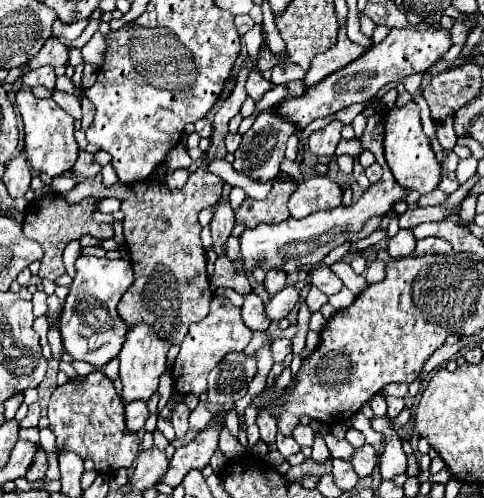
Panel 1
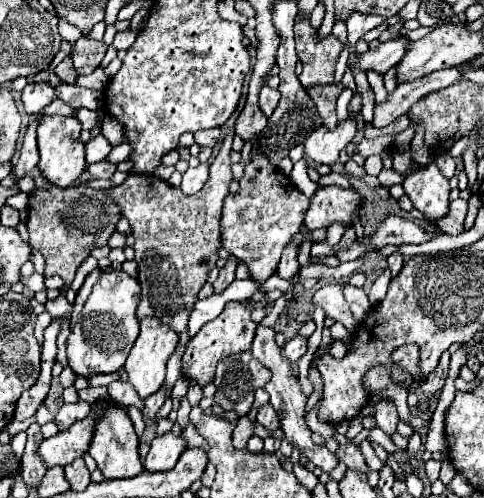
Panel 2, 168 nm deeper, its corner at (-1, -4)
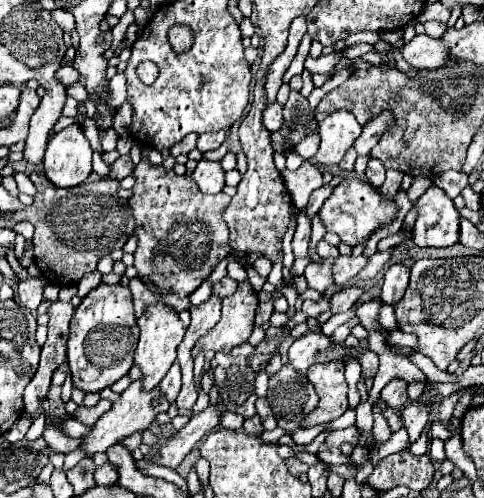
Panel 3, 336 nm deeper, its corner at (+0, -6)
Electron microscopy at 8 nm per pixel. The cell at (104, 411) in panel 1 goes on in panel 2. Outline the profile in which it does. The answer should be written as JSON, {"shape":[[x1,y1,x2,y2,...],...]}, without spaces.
{"shape":[[105,398,93,404,93,414,99,414,99,422,95,422,95,436,91,440,87,454,91,454,91,458,97,462,103,476,109,480,109,478,131,478,141,474,143,464,139,458,139,438,125,408,115,400]]}

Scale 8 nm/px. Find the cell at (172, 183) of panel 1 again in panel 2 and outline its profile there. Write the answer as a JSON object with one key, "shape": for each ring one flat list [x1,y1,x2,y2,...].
{"shape":[[199,164,197,168,189,168,181,180,181,192,183,194,199,192,201,186,207,182,207,174,209,174,209,164]]}

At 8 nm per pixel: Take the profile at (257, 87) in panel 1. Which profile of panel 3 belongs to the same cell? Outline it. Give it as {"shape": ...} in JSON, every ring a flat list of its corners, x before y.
{"shape":[[276,102,276,104,270,104,266,110,264,110,264,126,268,128,268,132,278,132,284,124,284,118,282,118,282,106]]}

